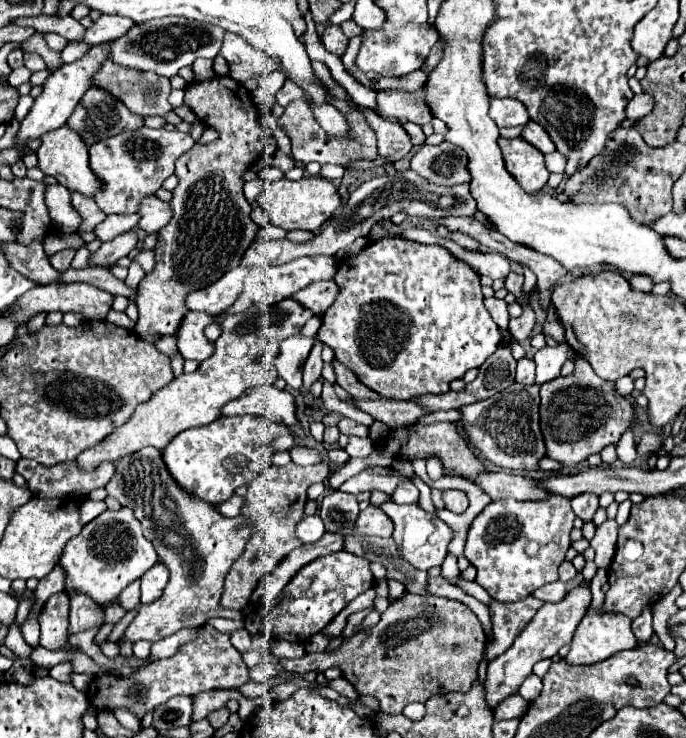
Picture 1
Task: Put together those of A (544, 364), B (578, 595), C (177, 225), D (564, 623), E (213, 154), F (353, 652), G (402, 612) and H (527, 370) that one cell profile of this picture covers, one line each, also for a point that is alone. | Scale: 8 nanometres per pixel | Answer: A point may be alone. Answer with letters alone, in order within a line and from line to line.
A
B D
C E
F G
H

